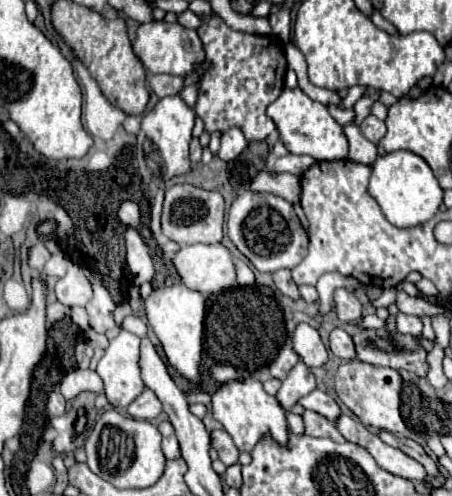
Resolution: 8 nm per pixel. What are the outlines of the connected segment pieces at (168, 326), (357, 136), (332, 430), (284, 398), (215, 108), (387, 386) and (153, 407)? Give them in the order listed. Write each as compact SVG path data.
M173 284L169 288L155 288L145 302L147 318L163 344L169 364L191 384L201 380L201 362L203 362L203 320L205 320L205 302L207 298L197 290L191 290L183 284Z
M345 124L343 126L343 132L347 136L347 142L349 142L349 160L355 160L355 162L363 162L363 164L373 164L375 158L378 156L377 145L373 142L369 142L357 124Z
M305 410L303 420L305 420L305 434L331 438L335 442L345 442L345 438L339 434L339 430L327 418L323 418L321 414L317 414L313 410Z
M297 362L289 372L289 376L283 380L277 400L285 410L291 410L291 406L297 404L297 400L301 396L307 396L311 390L315 390L315 376L311 374L305 362Z
M213 14L211 18L203 18L197 34L203 42L207 60L213 64L211 70L201 78L199 98L195 104L195 112L205 122L205 130L227 132L229 128L237 126L243 130L249 142L265 140L275 130L275 124L265 114L265 110L281 94L287 70L283 48L269 36L231 30L217 14Z
M349 360L343 362L335 374L335 392L339 400L365 424L377 430L391 432L395 436L401 436L407 432L407 426L399 414L399 404L401 404L401 372L393 368L383 368L383 366L373 366L365 364L359 360Z
M145 388L143 394L137 400L133 400L127 406L125 412L129 416L133 416L133 418L139 418L139 420L153 420L155 416L159 416L163 412L163 406L161 406L159 398L155 396L155 392L149 390L149 388Z

